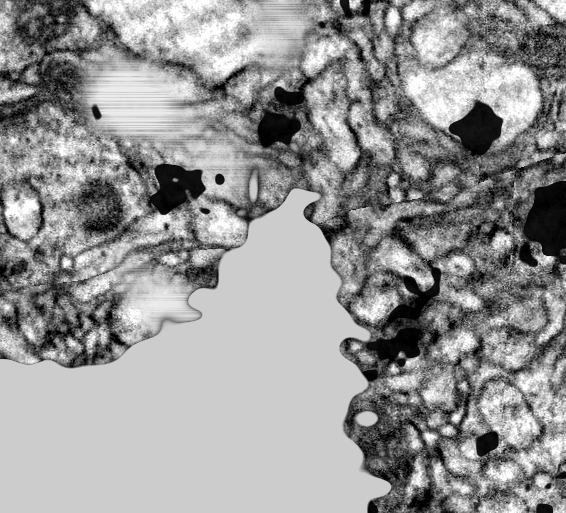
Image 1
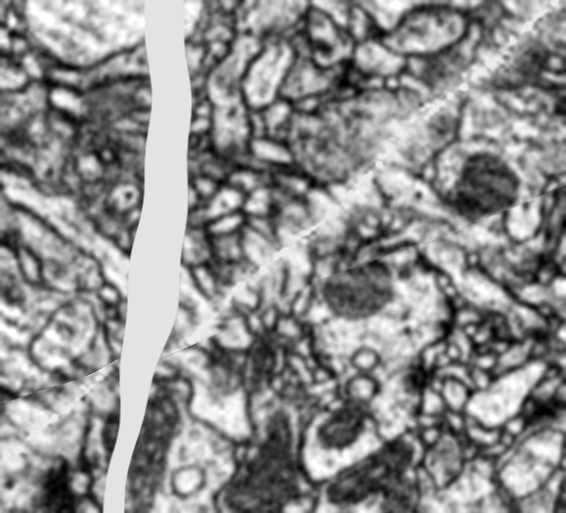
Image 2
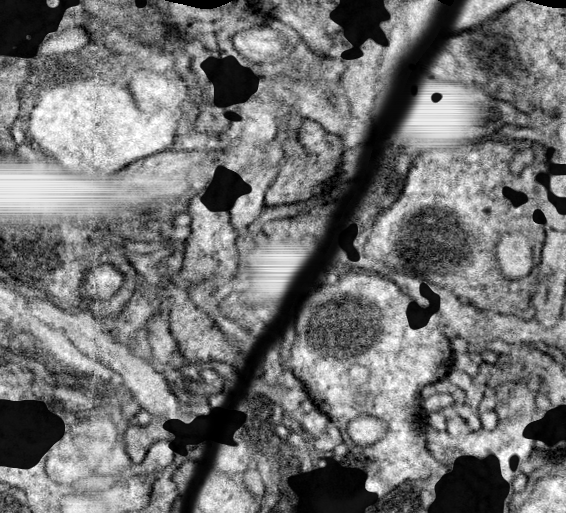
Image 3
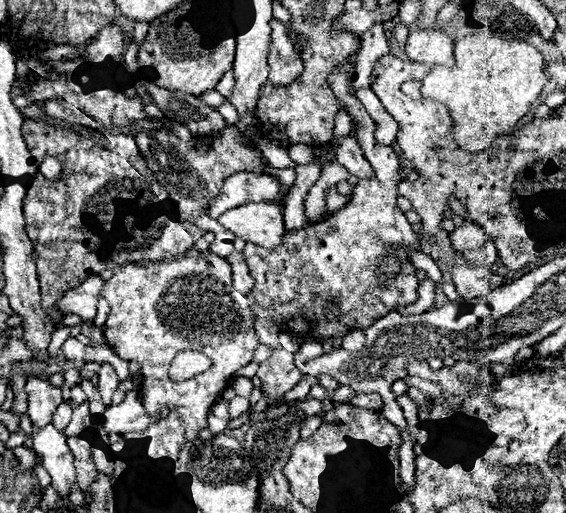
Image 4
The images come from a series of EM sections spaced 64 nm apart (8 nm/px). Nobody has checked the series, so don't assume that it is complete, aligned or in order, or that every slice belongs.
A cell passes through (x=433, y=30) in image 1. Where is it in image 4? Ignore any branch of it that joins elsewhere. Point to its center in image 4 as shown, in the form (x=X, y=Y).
(x=427, y=46)

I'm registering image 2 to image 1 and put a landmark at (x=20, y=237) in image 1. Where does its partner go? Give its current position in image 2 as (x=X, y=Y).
(x=521, y=239)

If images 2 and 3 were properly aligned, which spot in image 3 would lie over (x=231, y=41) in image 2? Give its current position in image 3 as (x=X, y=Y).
(x=217, y=150)

